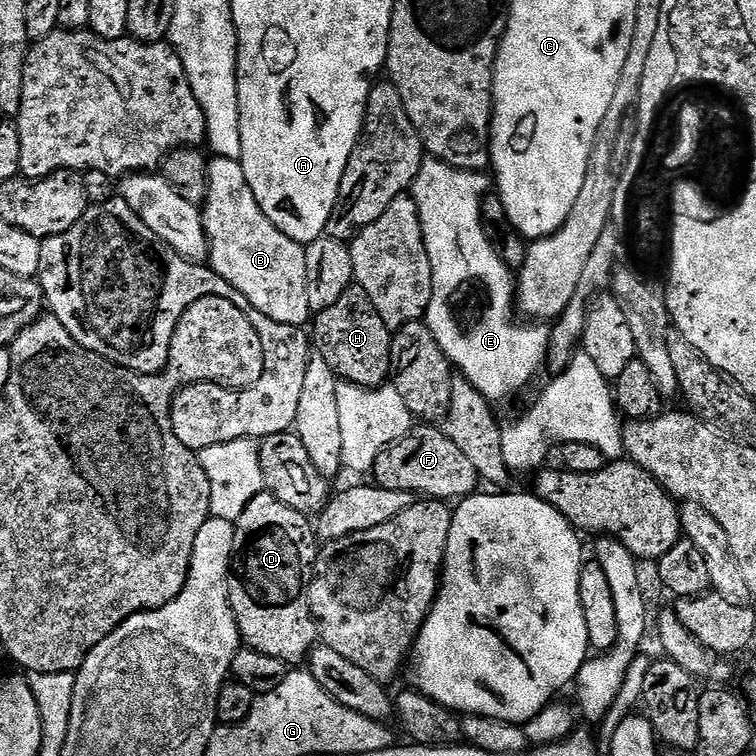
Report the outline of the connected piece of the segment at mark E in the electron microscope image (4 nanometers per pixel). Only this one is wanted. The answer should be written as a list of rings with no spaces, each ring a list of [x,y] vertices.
[[[431,158],[425,159],[424,165],[418,170],[416,181],[412,184],[410,195],[412,200],[418,206],[418,214],[420,215],[420,225],[422,226],[422,234],[424,235],[424,245],[426,246],[426,254],[430,258],[430,270],[432,271],[432,293],[430,294],[430,306],[428,307],[428,315],[426,323],[430,330],[430,334],[437,340],[438,346],[444,352],[451,367],[455,369],[459,375],[469,380],[470,385],[478,390],[489,402],[496,400],[504,400],[507,396],[512,396],[515,392],[520,392],[532,380],[532,375],[539,370],[540,364],[545,363],[548,355],[548,345],[550,343],[550,332],[543,323],[540,322],[524,322],[528,324],[515,324],[512,321],[512,308],[514,312],[514,272],[513,269],[506,267],[502,262],[502,258],[498,258],[498,254],[494,254],[494,246],[490,246],[490,242],[484,233],[482,226],[482,209],[480,203],[484,200],[484,191],[490,188],[490,180],[484,172],[467,172],[465,168],[455,168],[449,164],[443,164],[441,160]]]

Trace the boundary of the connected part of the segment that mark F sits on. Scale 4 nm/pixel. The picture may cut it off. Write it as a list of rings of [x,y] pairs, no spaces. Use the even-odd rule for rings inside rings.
[[[428,422],[413,426],[405,436],[395,440],[389,448],[384,448],[370,469],[370,476],[377,488],[413,492],[417,498],[443,500],[445,502],[456,502],[461,498],[473,495],[477,491],[476,484],[481,483],[481,478],[475,472],[469,459],[458,450],[457,446],[450,442],[450,438],[441,432],[439,427]]]

